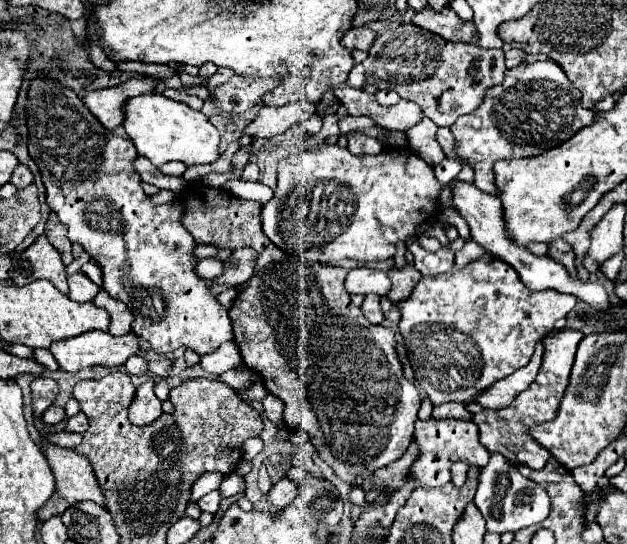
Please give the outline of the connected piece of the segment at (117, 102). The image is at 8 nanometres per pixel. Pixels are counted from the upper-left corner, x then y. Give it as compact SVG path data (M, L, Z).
M133 78L133 80L127 80L127 82L113 86L113 88L95 90L95 92L87 94L83 98L83 102L93 112L93 116L99 118L99 122L105 128L115 130L117 126L123 124L123 102L127 102L127 98L131 98L131 96L135 98L139 94L155 92L157 86L159 86L159 80Z

